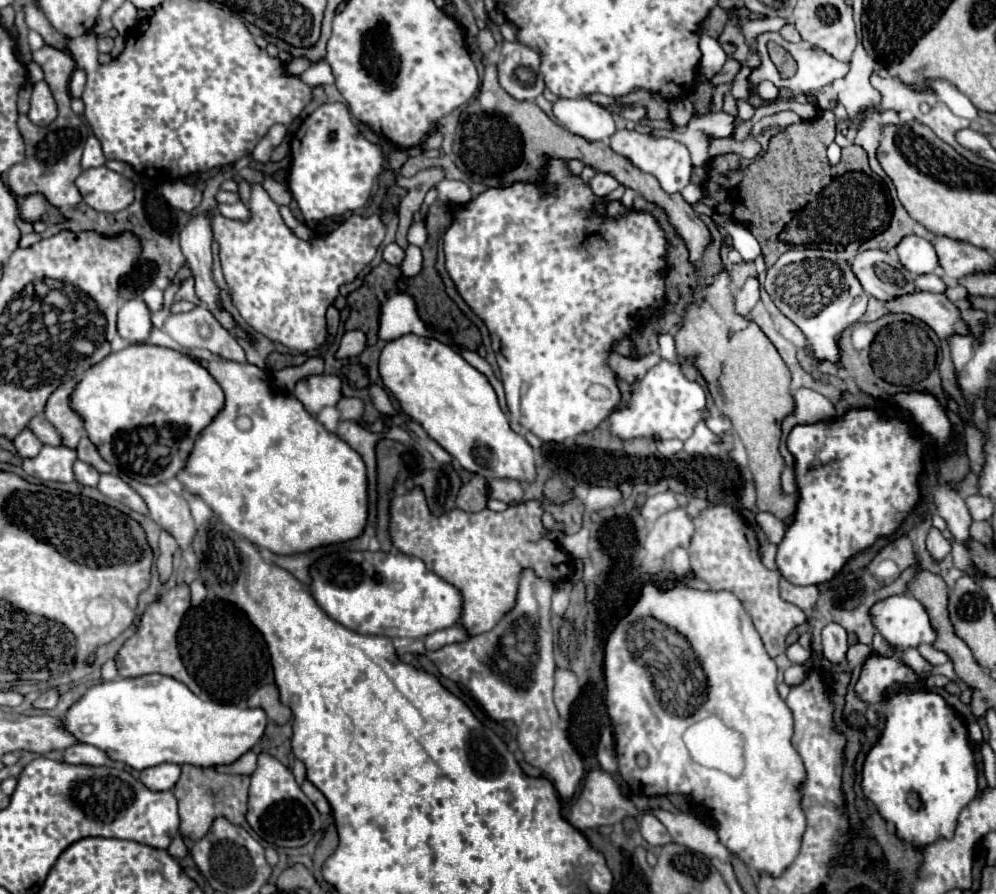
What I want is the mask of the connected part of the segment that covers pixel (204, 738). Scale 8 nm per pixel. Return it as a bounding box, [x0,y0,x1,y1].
[62,674,266,770]

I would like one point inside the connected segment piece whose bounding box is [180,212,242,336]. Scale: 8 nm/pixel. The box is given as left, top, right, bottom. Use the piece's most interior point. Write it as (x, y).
(196, 237)

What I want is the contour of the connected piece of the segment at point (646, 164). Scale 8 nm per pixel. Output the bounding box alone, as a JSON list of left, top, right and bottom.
[610,130,692,194]

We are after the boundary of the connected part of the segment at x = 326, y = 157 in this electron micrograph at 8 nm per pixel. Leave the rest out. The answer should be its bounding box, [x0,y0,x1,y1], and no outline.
[288,102,382,220]

